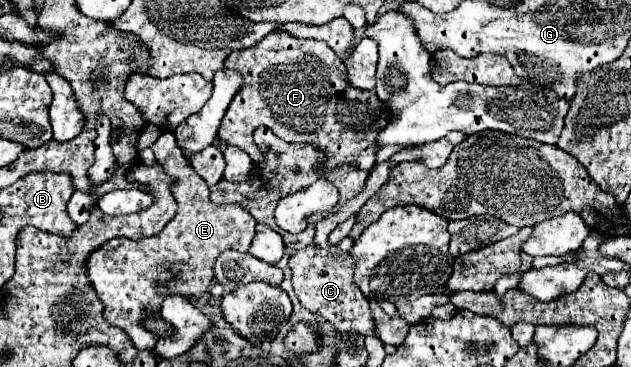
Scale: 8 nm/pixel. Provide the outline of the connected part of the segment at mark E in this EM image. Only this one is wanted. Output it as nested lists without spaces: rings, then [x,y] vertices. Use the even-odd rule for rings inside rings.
[[[164,131],[152,145],[156,163],[162,165],[164,173],[172,179],[172,195],[178,203],[176,215],[168,225],[150,239],[112,239],[102,251],[94,251],[88,257],[86,271],[92,287],[96,289],[100,301],[104,303],[104,315],[110,325],[116,325],[130,335],[136,349],[154,349],[158,337],[142,327],[142,321],[150,313],[160,313],[162,297],[158,297],[158,285],[166,285],[170,293],[180,295],[194,303],[200,299],[214,279],[214,261],[226,249],[246,253],[254,237],[256,221],[254,217],[238,207],[220,207],[210,201],[208,185],[194,169],[188,165],[182,149],[176,145],[172,131]]]

